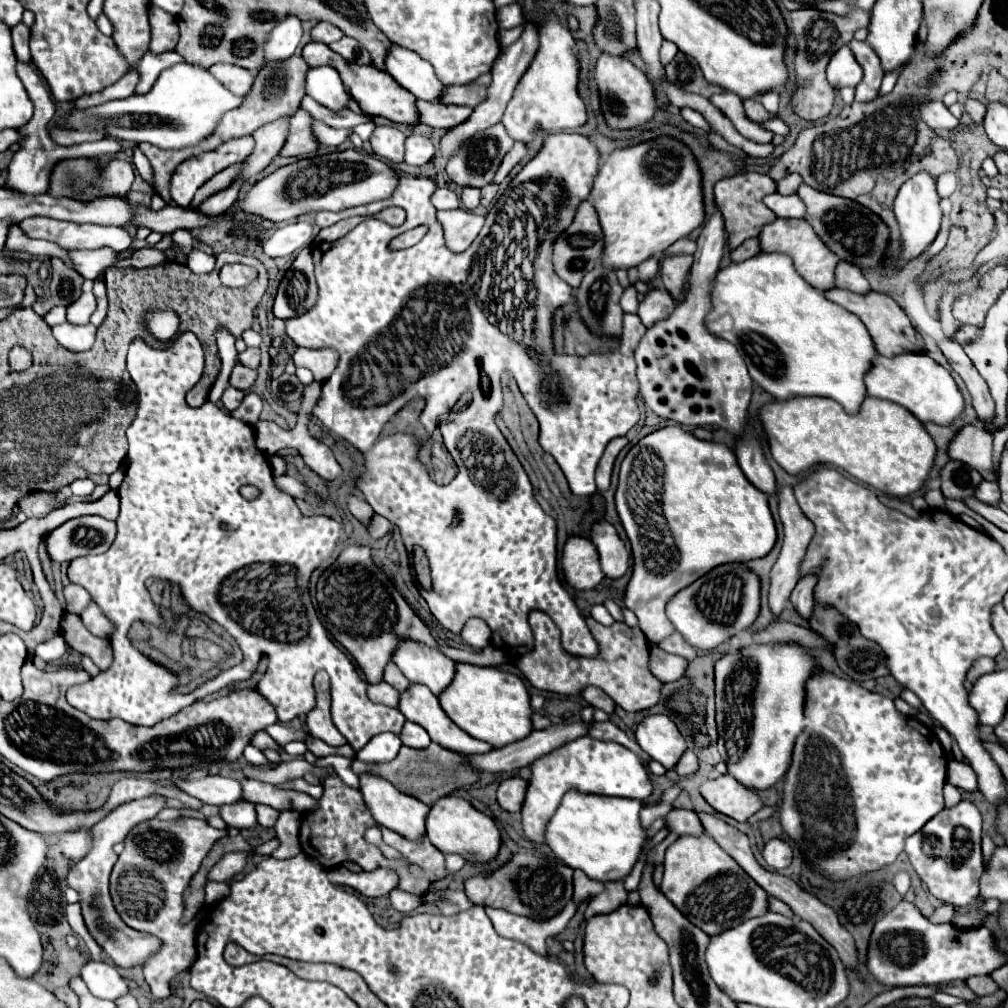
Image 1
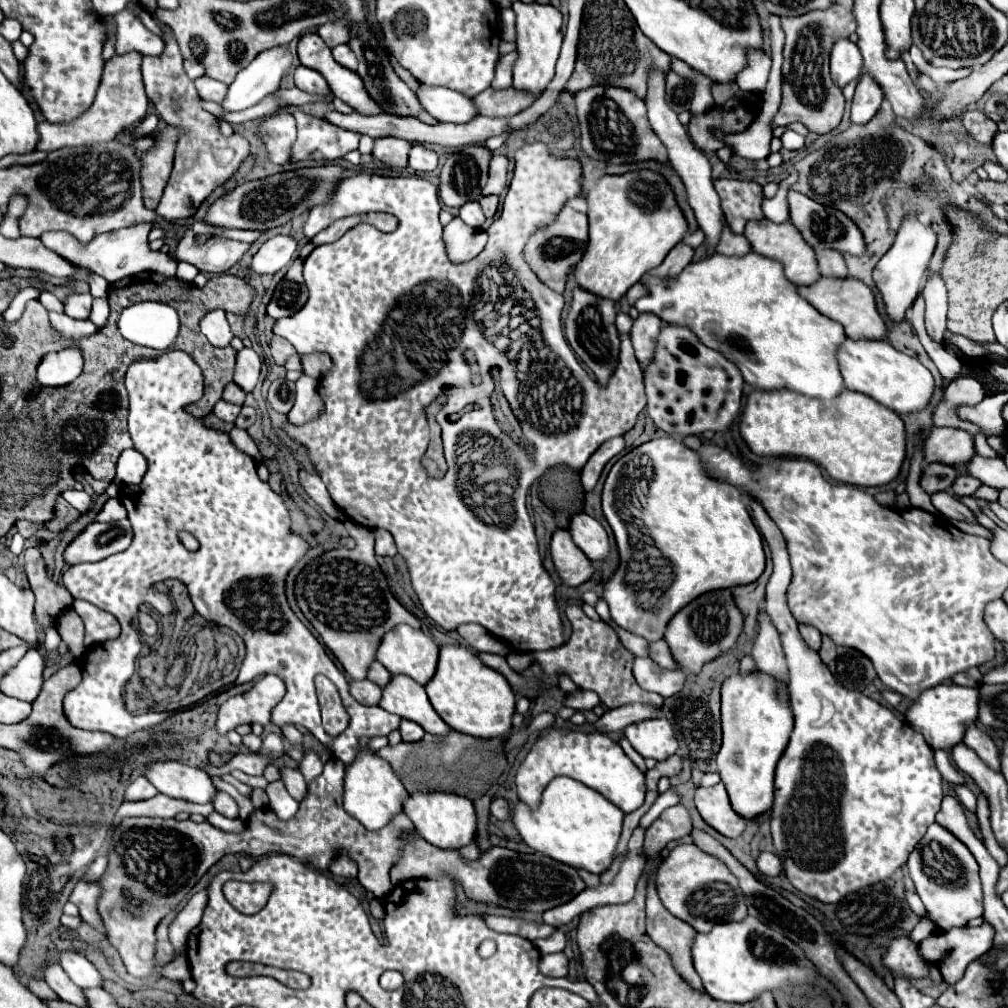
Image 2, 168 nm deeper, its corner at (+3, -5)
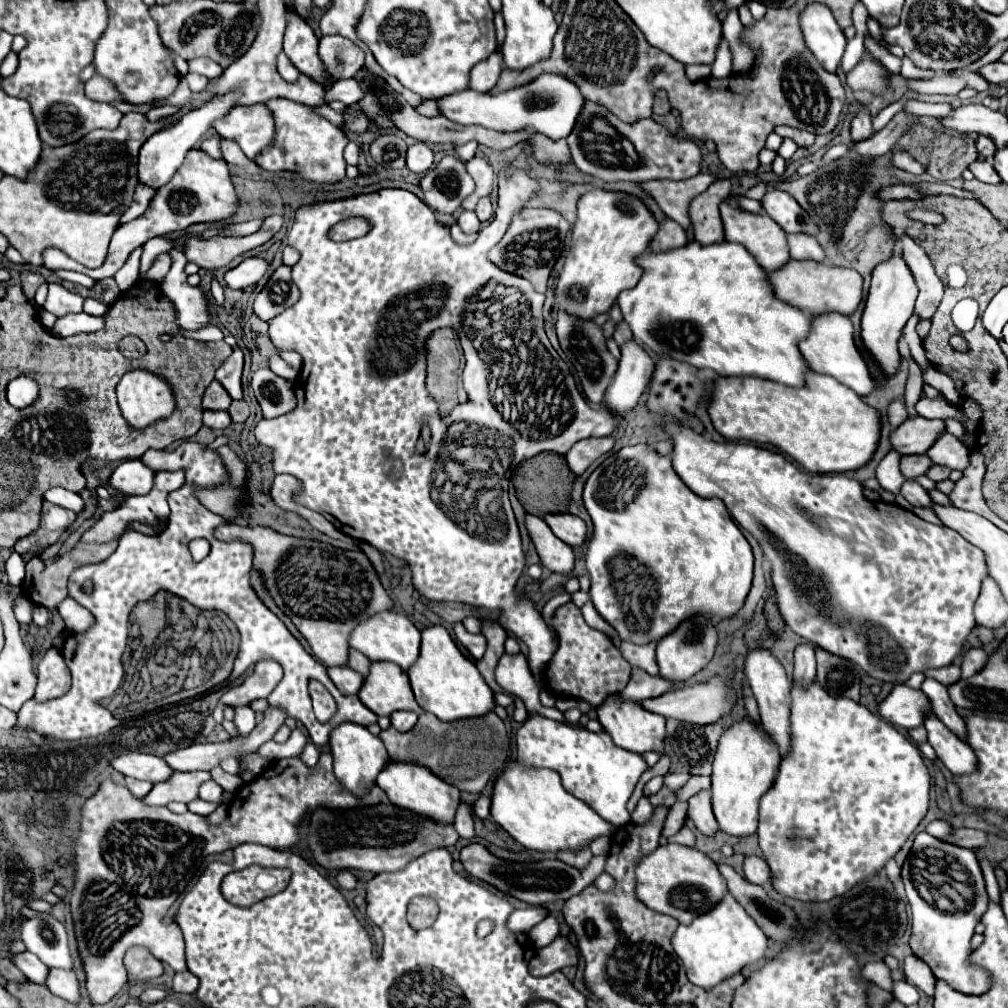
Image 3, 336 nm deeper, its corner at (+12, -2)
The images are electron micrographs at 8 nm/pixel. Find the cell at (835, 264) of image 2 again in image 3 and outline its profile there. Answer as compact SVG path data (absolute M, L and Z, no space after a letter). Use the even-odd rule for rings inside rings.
M788 234L788 248L794 260L816 260L824 262L824 250L816 244L816 238L810 234Z

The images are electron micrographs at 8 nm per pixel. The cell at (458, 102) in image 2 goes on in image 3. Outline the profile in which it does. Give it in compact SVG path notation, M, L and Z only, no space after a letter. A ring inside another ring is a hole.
M540 74L530 84L522 84L500 94L482 94L474 90L464 90L452 96L438 98L440 114L458 124L480 124L496 132L532 130L550 140L566 138L572 132L584 104L586 98L582 96L580 88L560 74Z

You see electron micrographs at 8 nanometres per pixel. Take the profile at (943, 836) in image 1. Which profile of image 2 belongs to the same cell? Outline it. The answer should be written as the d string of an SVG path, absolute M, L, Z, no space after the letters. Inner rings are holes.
M933 823L923 841L911 851L909 859L907 859L907 867L909 867L909 875L915 883L915 889L923 901L923 905L927 907L927 917L931 921L935 921L939 925L939 931L947 931L951 927L963 927L969 919L973 917L981 917L983 915L983 893L981 893L981 881L979 881L979 867L977 867L977 861L973 857L973 853L969 853L967 845L961 843L951 831L947 831L945 827L941 827L939 823ZM931 843L939 843L943 849L949 849L957 859L959 859L959 865L961 865L961 877L957 881L949 881L949 883L939 883L937 879L933 877L927 877L923 873L923 849Z

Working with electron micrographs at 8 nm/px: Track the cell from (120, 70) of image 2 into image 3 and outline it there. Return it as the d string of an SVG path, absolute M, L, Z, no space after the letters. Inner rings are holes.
M92 76L86 82L86 96L90 100L96 102L112 102L112 100L122 100L122 96L118 96L118 92L108 84L108 80L104 80L102 76Z

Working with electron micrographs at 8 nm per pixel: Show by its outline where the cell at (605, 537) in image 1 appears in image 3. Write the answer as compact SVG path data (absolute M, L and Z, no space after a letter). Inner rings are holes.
M568 512L566 514L546 514L544 522L568 546L580 546L586 540L586 524L578 516L572 516Z

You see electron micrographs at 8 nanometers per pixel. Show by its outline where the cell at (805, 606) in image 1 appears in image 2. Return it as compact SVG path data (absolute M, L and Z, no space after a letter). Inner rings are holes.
M799 623L799 633L801 633L801 637L805 639L805 643L807 643L809 647L813 647L815 651L821 647L821 633L819 633L813 625Z

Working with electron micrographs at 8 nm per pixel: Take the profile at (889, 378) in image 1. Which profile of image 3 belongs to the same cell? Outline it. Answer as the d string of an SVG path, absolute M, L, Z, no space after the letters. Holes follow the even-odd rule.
M826 312L822 316L812 316L810 318L810 332L808 332L808 336L804 340L800 340L800 354L802 354L804 362L808 364L808 368L812 368L812 372L832 376L838 382L852 388L860 396L866 396L876 386L880 386L880 384L876 384L872 380L868 364L866 364L864 356L860 354L860 348L854 342L850 318L844 316L844 314Z

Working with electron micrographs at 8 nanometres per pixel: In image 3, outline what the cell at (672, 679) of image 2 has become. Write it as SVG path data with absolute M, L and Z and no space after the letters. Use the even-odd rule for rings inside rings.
M640 668L632 670L630 682L628 686L620 692L622 698L626 700L648 700L648 698L658 698L662 694L666 694L672 688L672 684L660 676L648 676L644 672L640 672Z

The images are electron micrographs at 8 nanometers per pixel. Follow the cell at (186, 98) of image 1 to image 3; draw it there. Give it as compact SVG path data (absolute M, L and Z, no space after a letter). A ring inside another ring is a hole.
M354 78L352 80L338 80L338 82L334 82L332 90L326 92L326 96L328 96L328 102L340 100L346 106L350 106L350 104L360 102L364 98L364 90L360 88L360 84Z

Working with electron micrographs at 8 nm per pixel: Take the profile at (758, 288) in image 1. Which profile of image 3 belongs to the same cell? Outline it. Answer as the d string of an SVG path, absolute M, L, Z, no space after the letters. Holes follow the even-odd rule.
M696 240L684 248L668 252L642 252L636 264L644 270L636 288L624 290L618 296L624 322L630 326L634 338L660 358L672 358L696 368L710 368L720 376L760 376L788 386L800 386L808 366L798 354L798 342L808 334L810 316L798 308L776 300L770 292L768 274L748 256L742 244L716 242L702 246Z

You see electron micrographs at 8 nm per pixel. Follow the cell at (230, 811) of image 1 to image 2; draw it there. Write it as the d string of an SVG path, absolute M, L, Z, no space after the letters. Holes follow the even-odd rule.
M223 791L217 793L217 799L213 801L213 807L215 807L217 813L221 813L221 815L225 815L229 819L237 819L239 817L239 805L237 805L237 801L231 795L223 793Z

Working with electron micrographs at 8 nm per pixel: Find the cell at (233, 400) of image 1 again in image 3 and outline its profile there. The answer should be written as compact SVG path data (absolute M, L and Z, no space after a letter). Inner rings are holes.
M206 410L202 422L204 422L204 426L208 426L208 428L212 428L212 430L224 430L224 428L230 424L230 416L228 416L228 412L224 412L224 410L220 410L220 412Z

